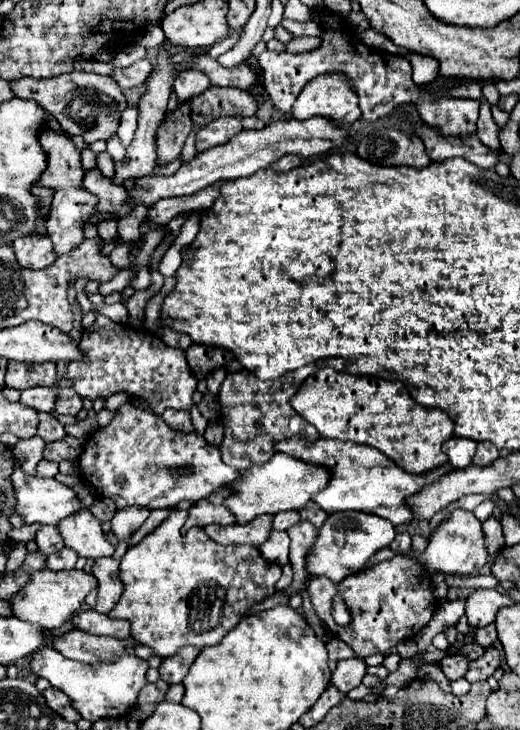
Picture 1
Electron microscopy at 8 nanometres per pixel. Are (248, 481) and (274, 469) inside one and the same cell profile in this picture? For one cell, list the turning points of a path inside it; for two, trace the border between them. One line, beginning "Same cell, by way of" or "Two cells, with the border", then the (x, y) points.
Same cell, by way of (261, 477)

